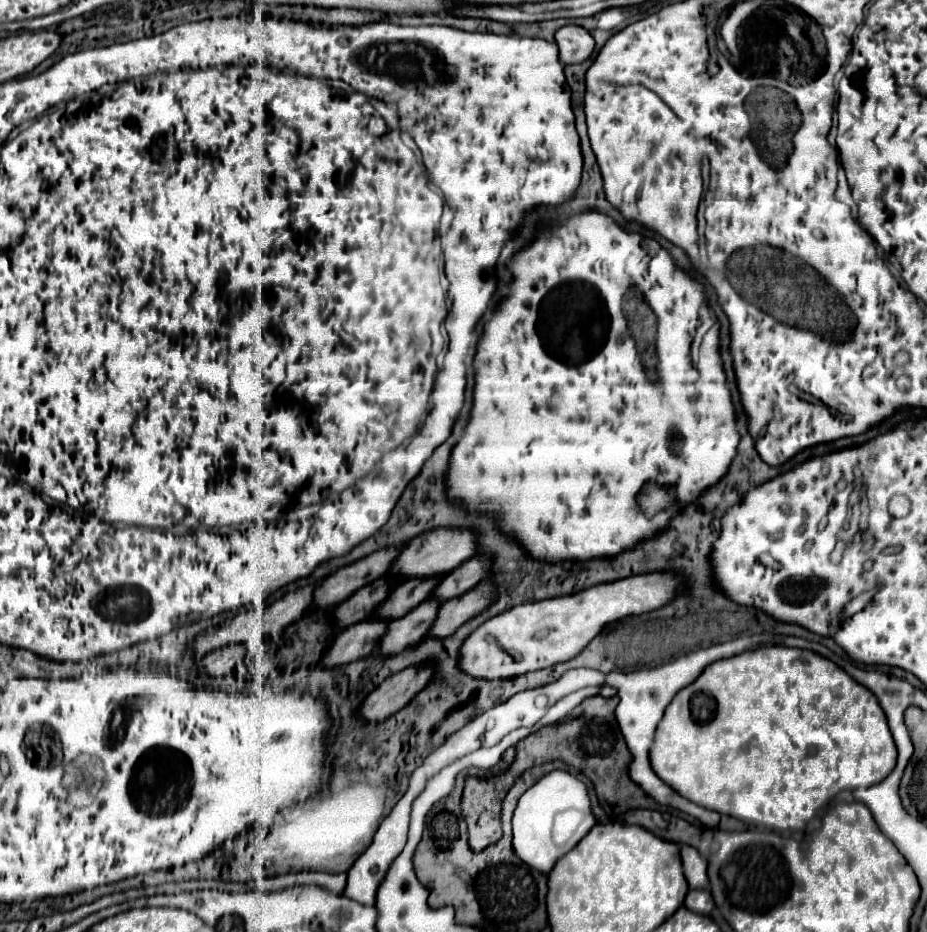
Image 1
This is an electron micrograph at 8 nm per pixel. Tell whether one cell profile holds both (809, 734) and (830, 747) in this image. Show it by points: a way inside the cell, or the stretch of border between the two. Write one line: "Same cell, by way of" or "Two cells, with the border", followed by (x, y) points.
Same cell, by way of (822, 737)

